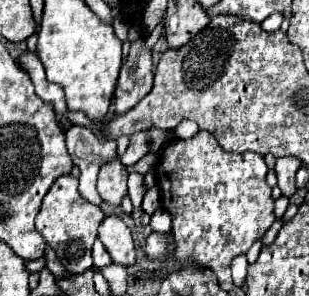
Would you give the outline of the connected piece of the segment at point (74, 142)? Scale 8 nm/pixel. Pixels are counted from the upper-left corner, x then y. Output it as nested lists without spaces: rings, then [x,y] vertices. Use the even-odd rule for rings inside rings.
[[[72,125],[66,131],[66,143],[74,165],[80,167],[80,195],[100,205],[102,199],[96,191],[96,175],[102,163],[108,163],[116,157],[116,141],[100,143],[88,127]]]

